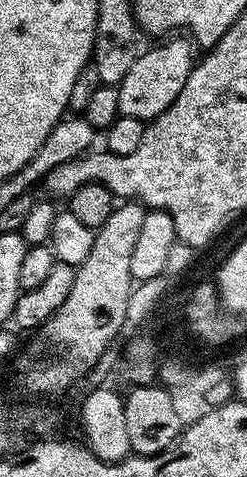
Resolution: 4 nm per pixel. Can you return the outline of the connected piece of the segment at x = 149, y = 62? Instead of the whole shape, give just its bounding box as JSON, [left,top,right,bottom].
[118,37,195,122]

